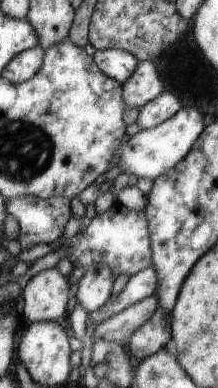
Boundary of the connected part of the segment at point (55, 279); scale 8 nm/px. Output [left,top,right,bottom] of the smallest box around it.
[19,268,70,322]

